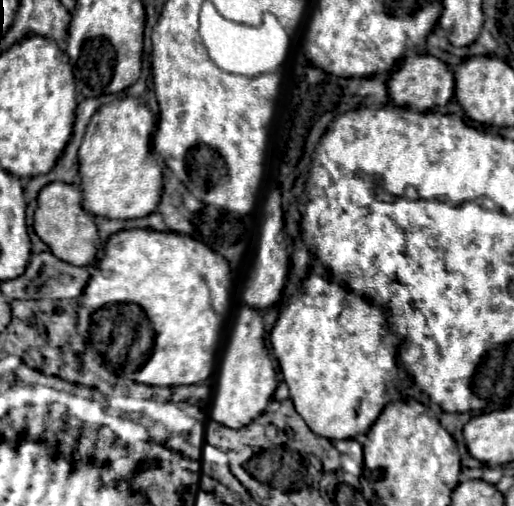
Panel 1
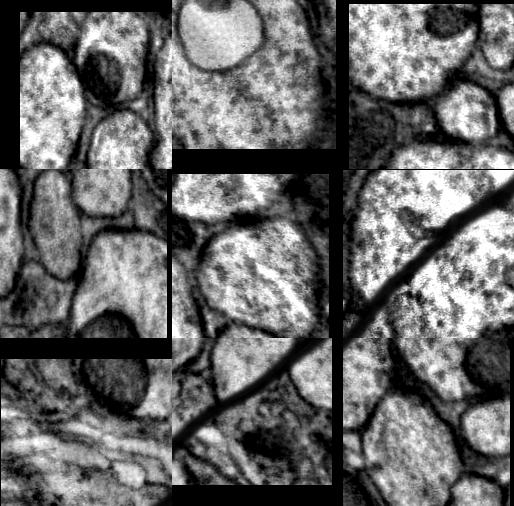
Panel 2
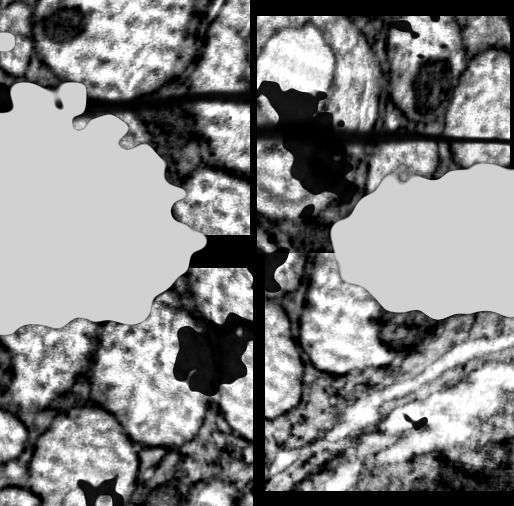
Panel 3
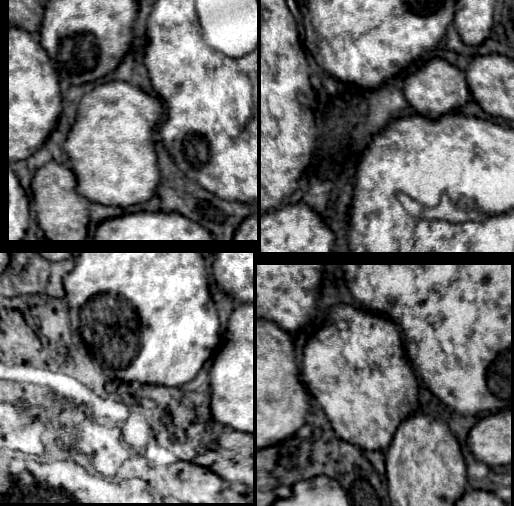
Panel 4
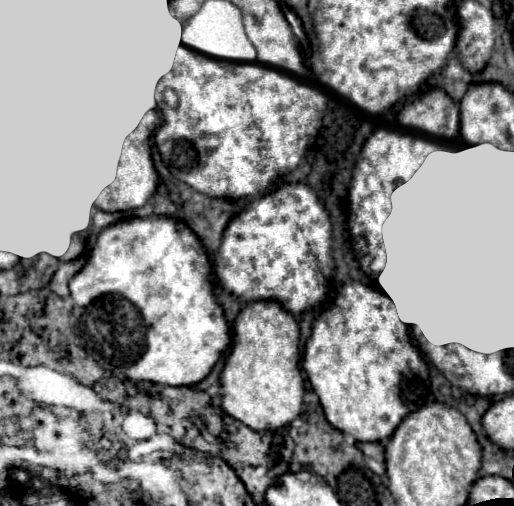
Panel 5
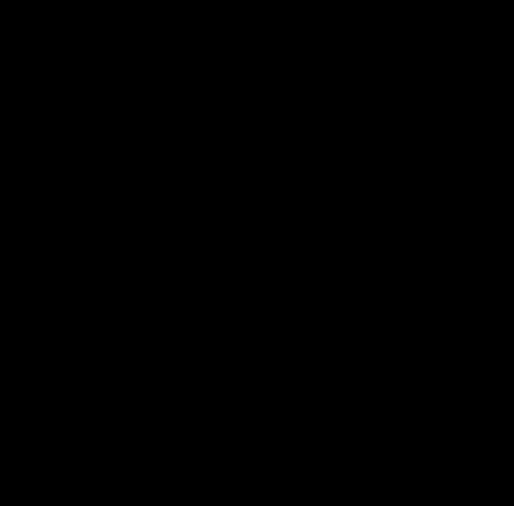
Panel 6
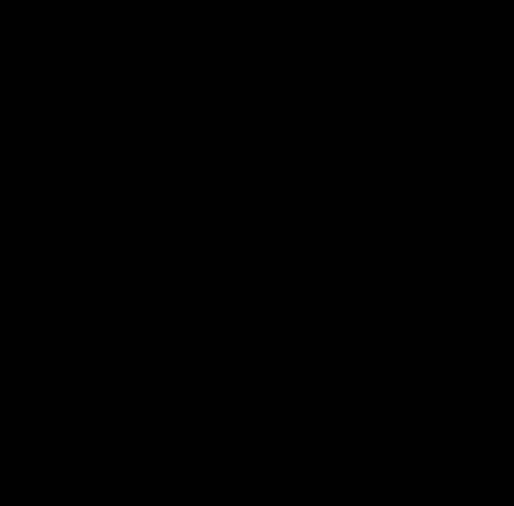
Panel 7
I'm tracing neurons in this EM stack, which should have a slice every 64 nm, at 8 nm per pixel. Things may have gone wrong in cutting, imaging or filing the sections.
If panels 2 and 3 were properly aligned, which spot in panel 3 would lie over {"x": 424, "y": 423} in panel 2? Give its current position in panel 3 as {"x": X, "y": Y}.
{"x": 65, "y": 437}

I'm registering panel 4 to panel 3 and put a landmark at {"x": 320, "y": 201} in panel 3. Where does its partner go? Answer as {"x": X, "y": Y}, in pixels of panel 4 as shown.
{"x": 204, "y": 181}

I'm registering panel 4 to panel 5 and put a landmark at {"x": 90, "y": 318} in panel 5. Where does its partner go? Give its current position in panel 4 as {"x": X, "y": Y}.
{"x": 89, "y": 318}

